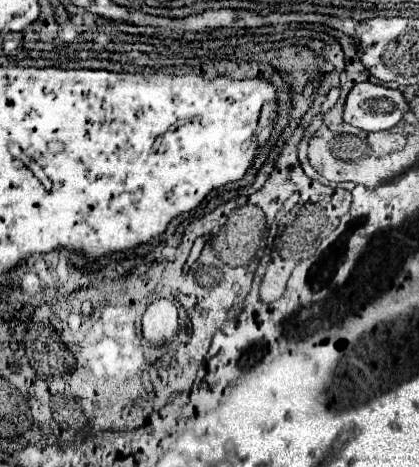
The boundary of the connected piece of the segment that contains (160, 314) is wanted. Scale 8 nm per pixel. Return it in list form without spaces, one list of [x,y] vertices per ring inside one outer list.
[[[155,300],[143,316],[143,326],[147,342],[155,346],[169,344],[179,332],[179,312],[175,304],[169,300]]]

